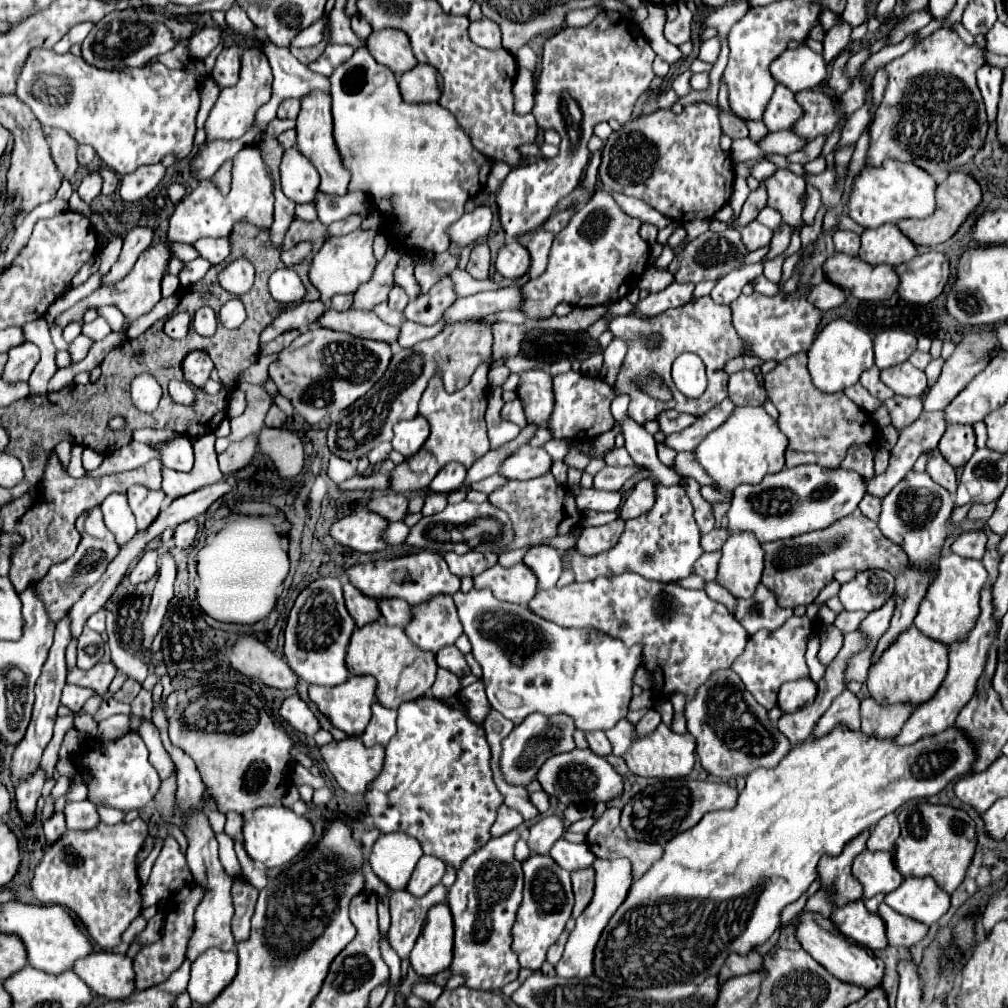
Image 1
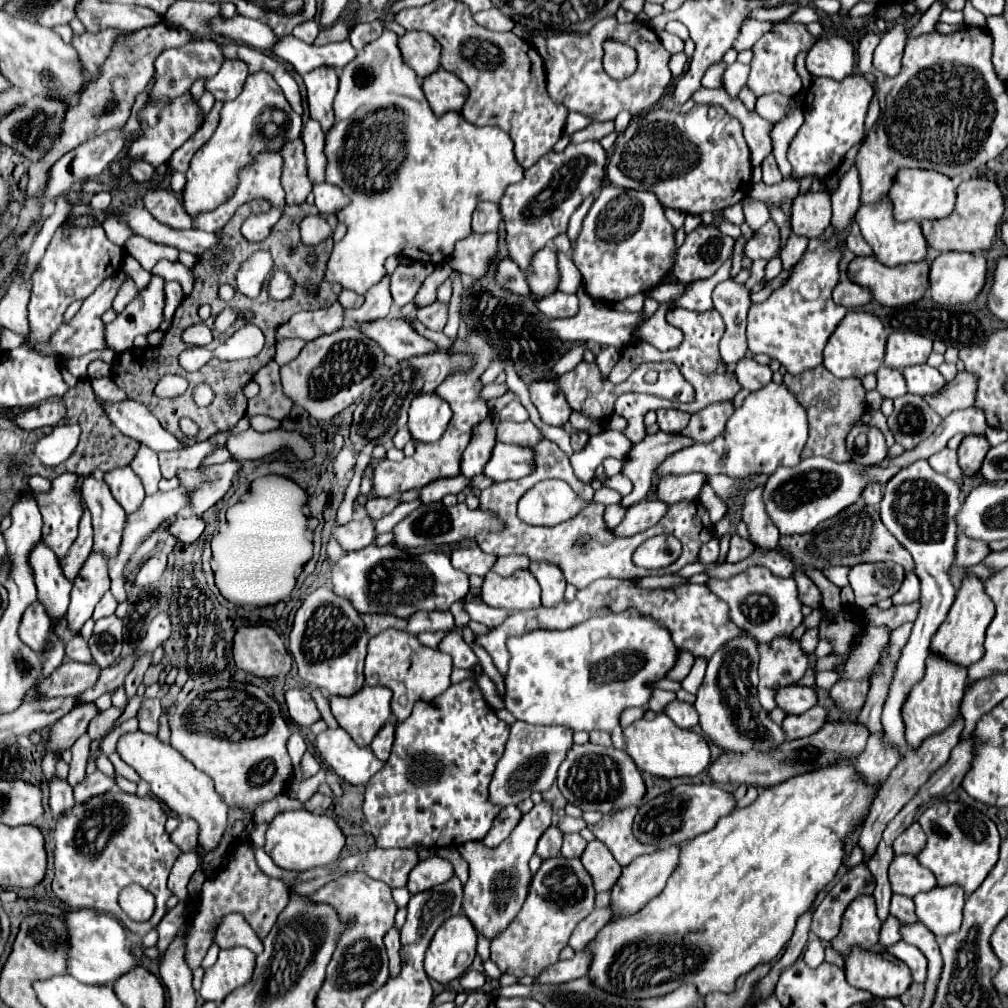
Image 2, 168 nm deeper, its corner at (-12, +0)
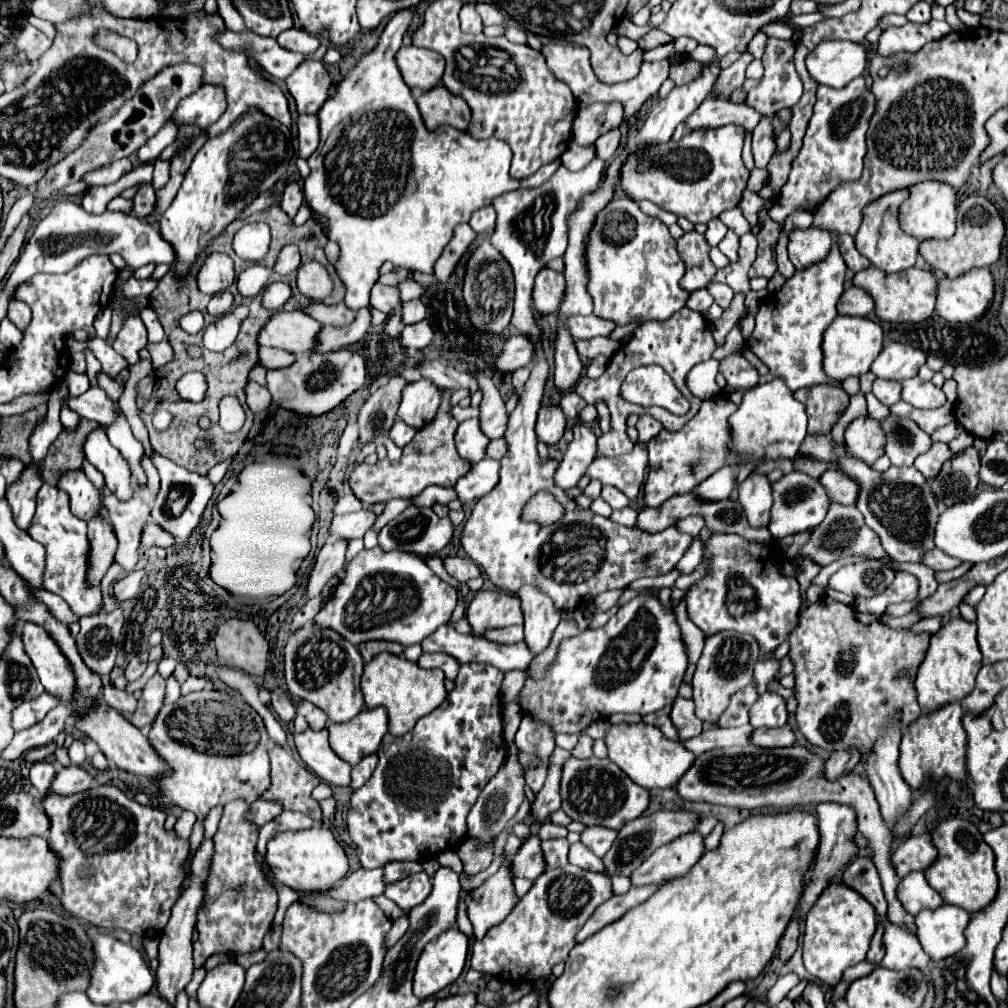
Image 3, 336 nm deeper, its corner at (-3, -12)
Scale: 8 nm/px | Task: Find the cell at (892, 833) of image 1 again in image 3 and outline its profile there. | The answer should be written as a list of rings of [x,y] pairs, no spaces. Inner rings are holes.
[[[929,833],[919,837],[909,837],[893,853],[893,865],[899,877],[907,877],[913,871],[925,871],[929,865],[935,863],[935,859],[937,859],[937,849]]]

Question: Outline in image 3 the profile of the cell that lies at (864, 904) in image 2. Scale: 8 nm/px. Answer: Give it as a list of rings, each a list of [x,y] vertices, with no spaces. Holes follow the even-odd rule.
[[[831,883],[817,897],[815,905],[805,917],[803,933],[803,961],[813,979],[819,979],[825,985],[835,987],[841,981],[841,975],[847,967],[857,965],[865,959],[871,937],[877,931],[877,915],[871,903],[859,895],[849,885]]]

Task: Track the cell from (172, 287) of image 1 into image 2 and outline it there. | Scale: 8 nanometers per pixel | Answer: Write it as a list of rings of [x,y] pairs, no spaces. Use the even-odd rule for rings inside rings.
[[[170,281],[164,285],[164,293],[166,293],[166,307],[164,307],[164,319],[172,319],[176,307],[180,305],[180,301],[184,299],[184,293],[182,293],[182,287],[180,283],[176,281]]]

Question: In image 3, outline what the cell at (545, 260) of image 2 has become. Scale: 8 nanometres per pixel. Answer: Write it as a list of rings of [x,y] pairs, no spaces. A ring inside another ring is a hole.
[[[543,269],[535,279],[533,305],[539,313],[555,313],[565,297],[565,277],[563,273]]]

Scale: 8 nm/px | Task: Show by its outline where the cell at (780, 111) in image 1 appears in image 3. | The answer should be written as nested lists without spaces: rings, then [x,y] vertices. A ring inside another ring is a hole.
[[[707,97],[691,117],[685,119],[685,133],[697,131],[697,129],[713,129],[713,127],[723,127],[723,125],[739,125],[745,127],[747,131],[753,131],[755,125],[761,121],[761,115],[751,109],[747,103],[735,105],[729,99],[717,99],[717,97]]]

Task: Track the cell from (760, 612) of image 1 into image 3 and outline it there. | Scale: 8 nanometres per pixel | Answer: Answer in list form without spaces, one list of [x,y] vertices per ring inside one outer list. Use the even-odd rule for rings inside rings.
[[[711,535],[703,549],[703,563],[709,563],[709,573],[705,573],[697,583],[693,583],[685,591],[685,603],[687,603],[687,615],[689,619],[705,631],[705,635],[713,635],[717,631],[739,631],[749,633],[757,639],[761,653],[773,651],[779,643],[783,643],[789,633],[797,625],[797,611],[801,607],[801,589],[795,577],[781,575],[779,559],[767,557],[777,555],[777,545],[769,543],[757,543],[747,541],[739,535]]]

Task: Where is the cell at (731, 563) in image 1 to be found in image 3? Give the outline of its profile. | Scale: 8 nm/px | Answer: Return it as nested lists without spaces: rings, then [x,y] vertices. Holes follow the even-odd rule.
[[[749,475],[739,485],[739,503],[753,527],[767,527],[771,511],[771,481],[767,475]]]

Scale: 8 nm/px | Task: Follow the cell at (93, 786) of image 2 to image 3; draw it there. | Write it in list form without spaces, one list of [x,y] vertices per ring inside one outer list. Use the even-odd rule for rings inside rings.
[[[69,765],[69,767],[59,767],[55,773],[55,781],[51,781],[51,789],[59,795],[73,795],[73,793],[81,793],[87,791],[93,783],[93,777],[77,767],[77,765]]]

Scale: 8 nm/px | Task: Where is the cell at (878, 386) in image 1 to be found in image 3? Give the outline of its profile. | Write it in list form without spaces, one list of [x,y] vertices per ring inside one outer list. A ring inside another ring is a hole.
[[[875,379],[875,383],[873,383],[873,393],[875,393],[875,397],[877,397],[883,405],[891,407],[891,405],[895,405],[897,401],[901,401],[901,383],[897,383],[897,381],[887,381],[887,379]]]

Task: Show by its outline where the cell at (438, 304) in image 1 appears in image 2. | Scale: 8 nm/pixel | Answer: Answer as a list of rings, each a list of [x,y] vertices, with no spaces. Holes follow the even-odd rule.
[[[434,301],[430,305],[424,305],[418,309],[416,317],[432,331],[442,331],[448,321],[448,303]]]

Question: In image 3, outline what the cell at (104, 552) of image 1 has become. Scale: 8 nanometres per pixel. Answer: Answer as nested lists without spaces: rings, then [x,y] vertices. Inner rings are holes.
[[[63,471],[57,481],[57,487],[69,493],[71,509],[77,517],[89,521],[99,513],[101,509],[99,491],[93,487],[93,483],[85,477],[83,471]]]

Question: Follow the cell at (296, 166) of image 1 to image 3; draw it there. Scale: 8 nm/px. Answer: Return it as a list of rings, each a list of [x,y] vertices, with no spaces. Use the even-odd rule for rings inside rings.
[[[299,115],[299,157],[309,157],[319,145],[319,121],[315,115]]]

